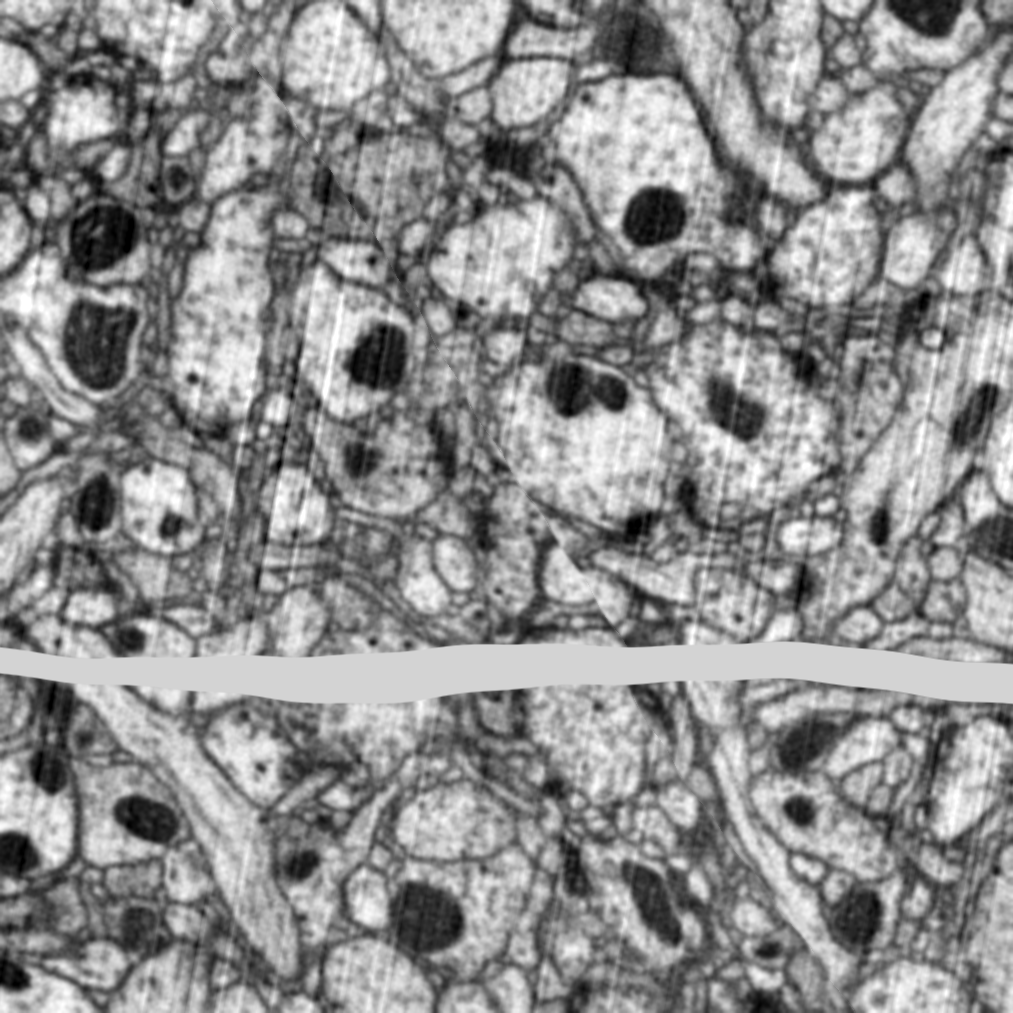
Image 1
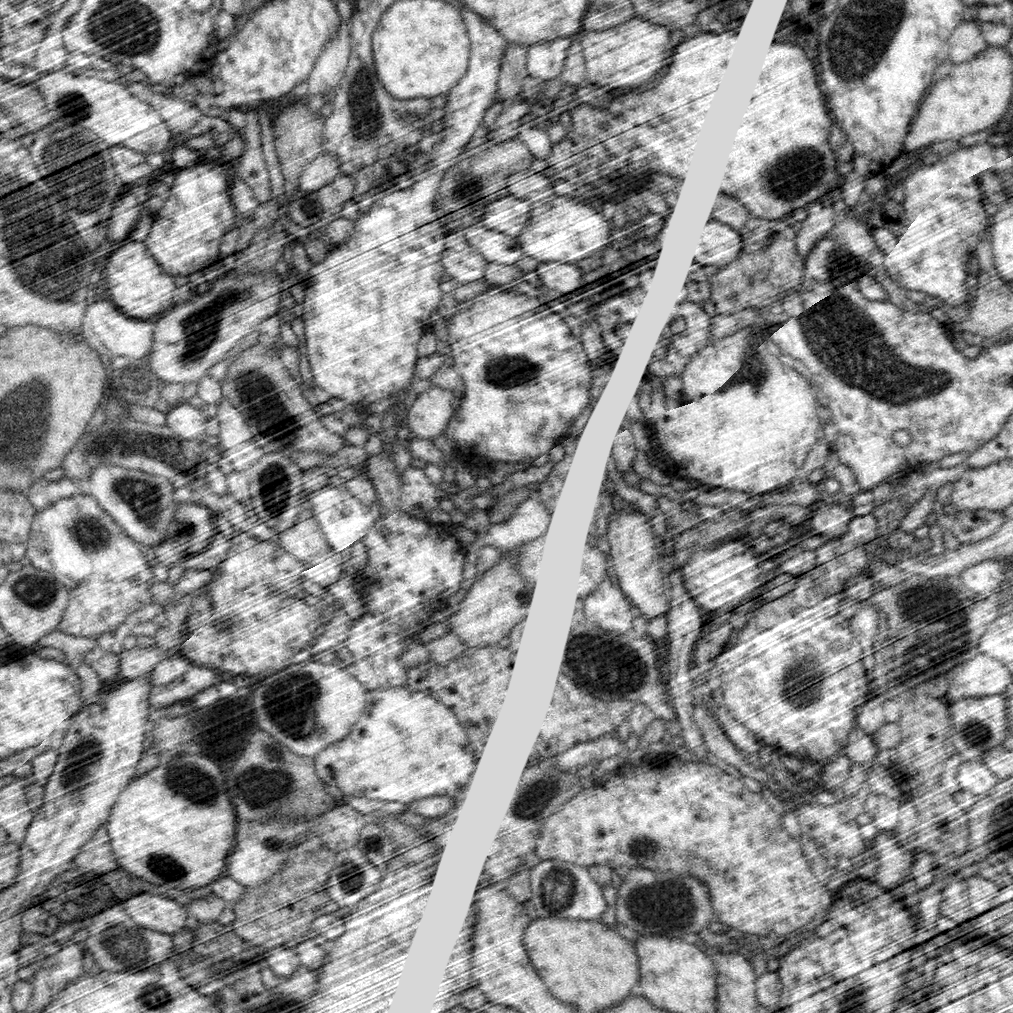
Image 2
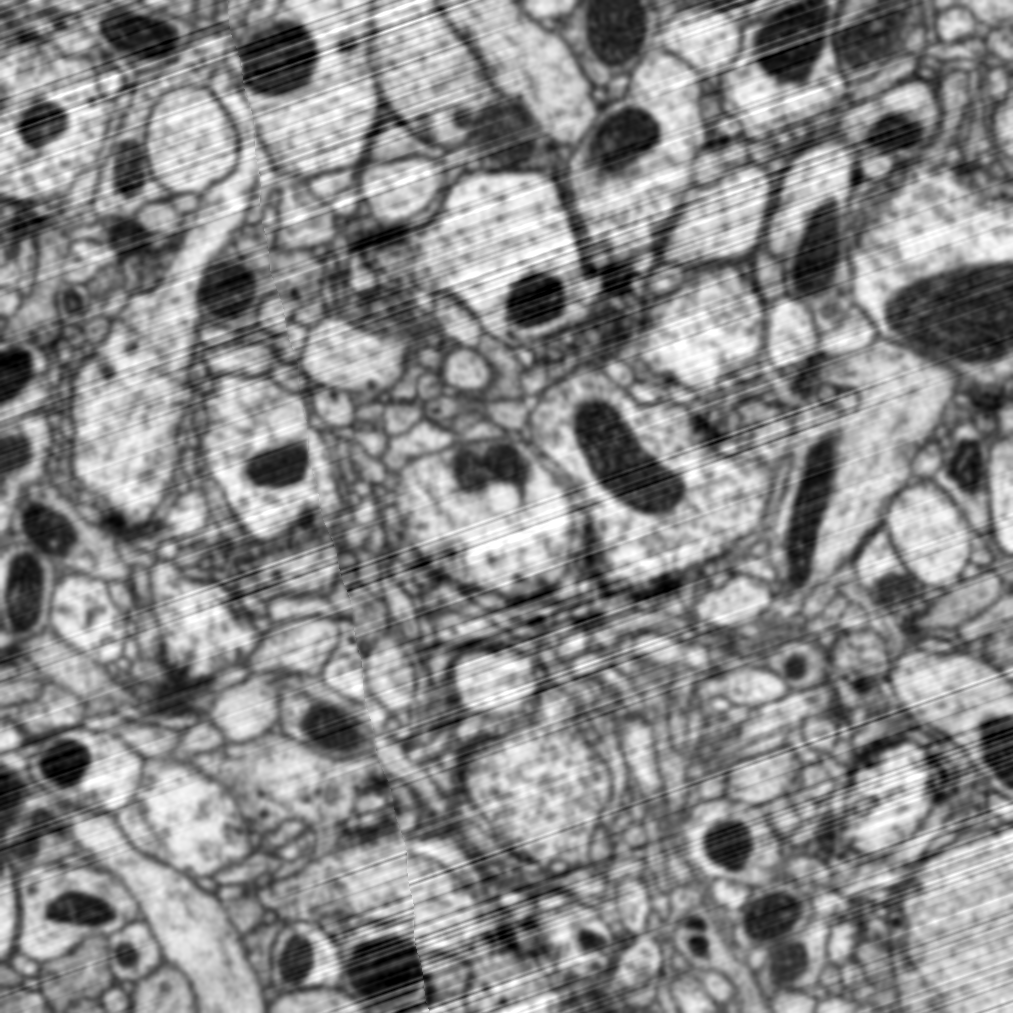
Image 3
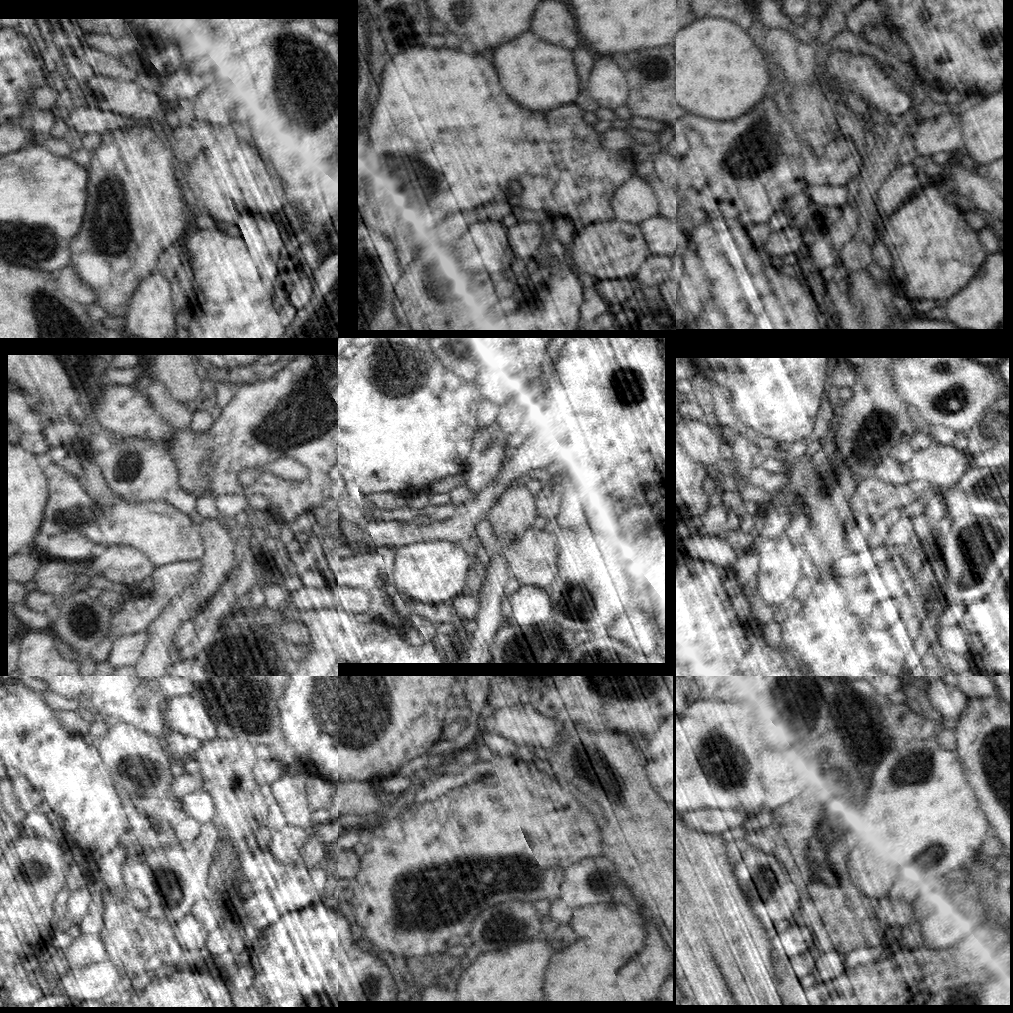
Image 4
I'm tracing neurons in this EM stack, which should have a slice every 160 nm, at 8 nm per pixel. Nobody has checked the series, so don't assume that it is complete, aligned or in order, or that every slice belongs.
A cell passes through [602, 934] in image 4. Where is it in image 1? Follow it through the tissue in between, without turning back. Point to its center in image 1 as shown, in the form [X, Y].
[376, 993]

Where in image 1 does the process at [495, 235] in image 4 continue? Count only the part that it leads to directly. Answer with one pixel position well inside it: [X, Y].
[618, 300]

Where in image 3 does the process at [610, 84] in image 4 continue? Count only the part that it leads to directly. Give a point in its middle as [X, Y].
[324, 186]

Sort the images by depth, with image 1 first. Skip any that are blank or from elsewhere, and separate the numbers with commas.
1, 3, 2, 4

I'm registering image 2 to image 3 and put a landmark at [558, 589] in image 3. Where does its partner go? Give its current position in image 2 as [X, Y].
[799, 490]

